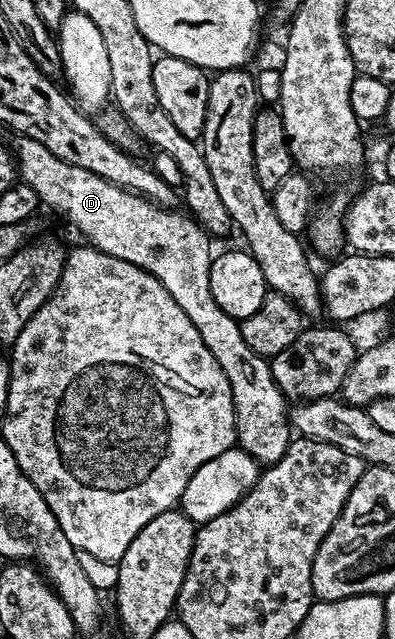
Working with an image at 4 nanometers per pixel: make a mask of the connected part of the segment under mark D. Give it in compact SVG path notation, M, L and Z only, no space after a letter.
M19 137L18 150L16 146L16 170L21 181L36 192L39 203L43 207L51 206L58 214L63 214L80 233L85 241L94 249L116 256L120 260L128 260L128 264L136 264L140 269L147 270L164 288L168 288L168 296L184 308L184 316L196 324L196 332L200 332L200 340L216 356L216 364L228 376L228 388L232 388L232 404L234 405L234 432L237 445L245 454L252 455L259 464L273 464L279 462L288 452L292 441L292 427L288 413L288 399L280 392L276 380L270 371L270 363L267 359L260 357L252 348L248 348L247 342L242 335L242 327L239 319L228 316L220 304L212 296L212 284L210 283L210 254L211 235L187 213L181 209L169 206L158 206L148 198L141 198L139 194L133 194L130 190L120 188L100 176L96 172L88 172L88 168L76 168L60 156L52 156L40 140Z

